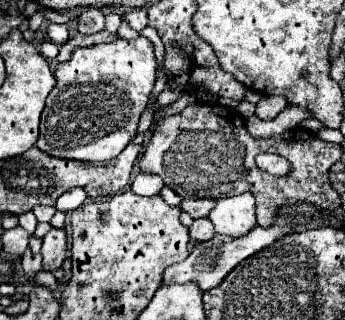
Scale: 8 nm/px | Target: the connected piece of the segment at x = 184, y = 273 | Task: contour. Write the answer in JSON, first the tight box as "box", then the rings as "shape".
{"box":[162,213,298,291],"shape":[[[288,213],[282,215],[270,229],[262,229],[262,227],[256,227],[252,229],[246,237],[240,237],[240,239],[234,239],[234,237],[224,237],[224,235],[216,235],[214,239],[206,241],[206,243],[198,243],[196,249],[182,261],[182,263],[176,263],[176,265],[170,265],[166,271],[164,271],[164,277],[162,277],[162,283],[164,285],[174,285],[174,283],[196,283],[202,291],[208,291],[216,285],[220,285],[220,281],[224,281],[224,277],[244,259],[248,259],[250,255],[262,251],[264,247],[272,245],[272,241],[284,237],[290,233],[290,229],[296,229],[298,225],[294,223],[294,219],[288,219]]]}

